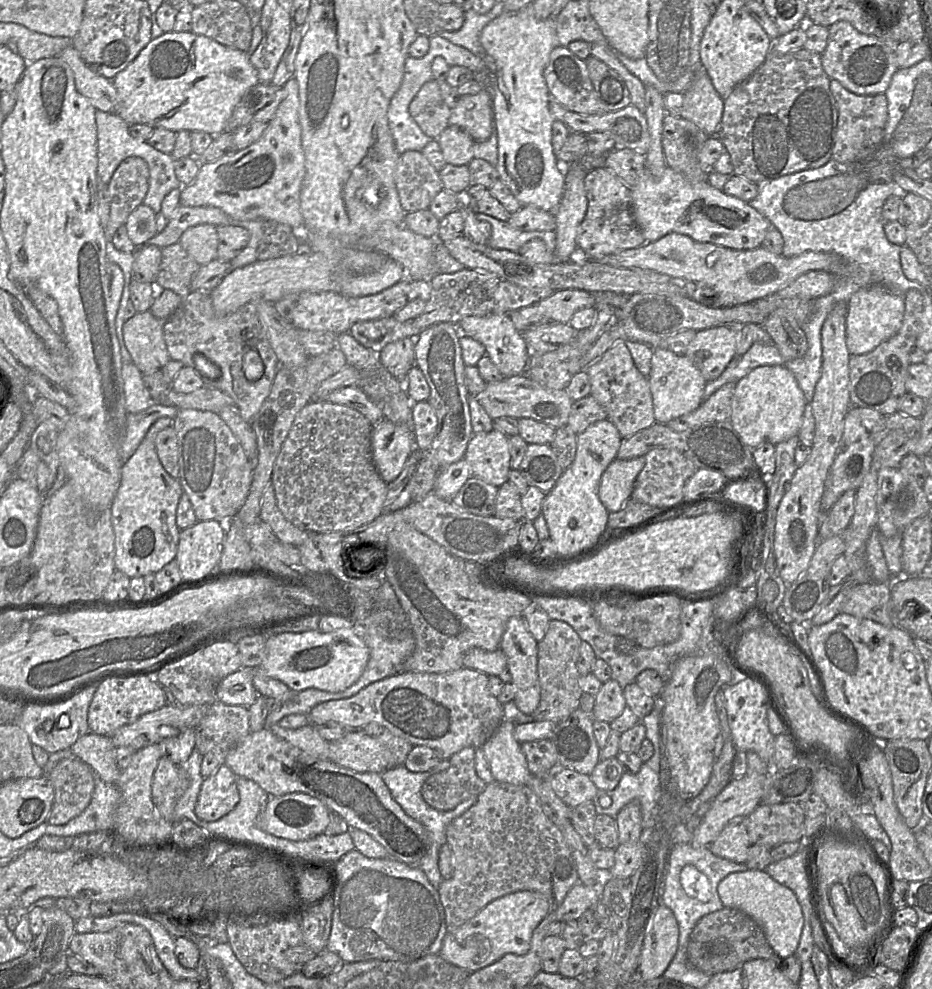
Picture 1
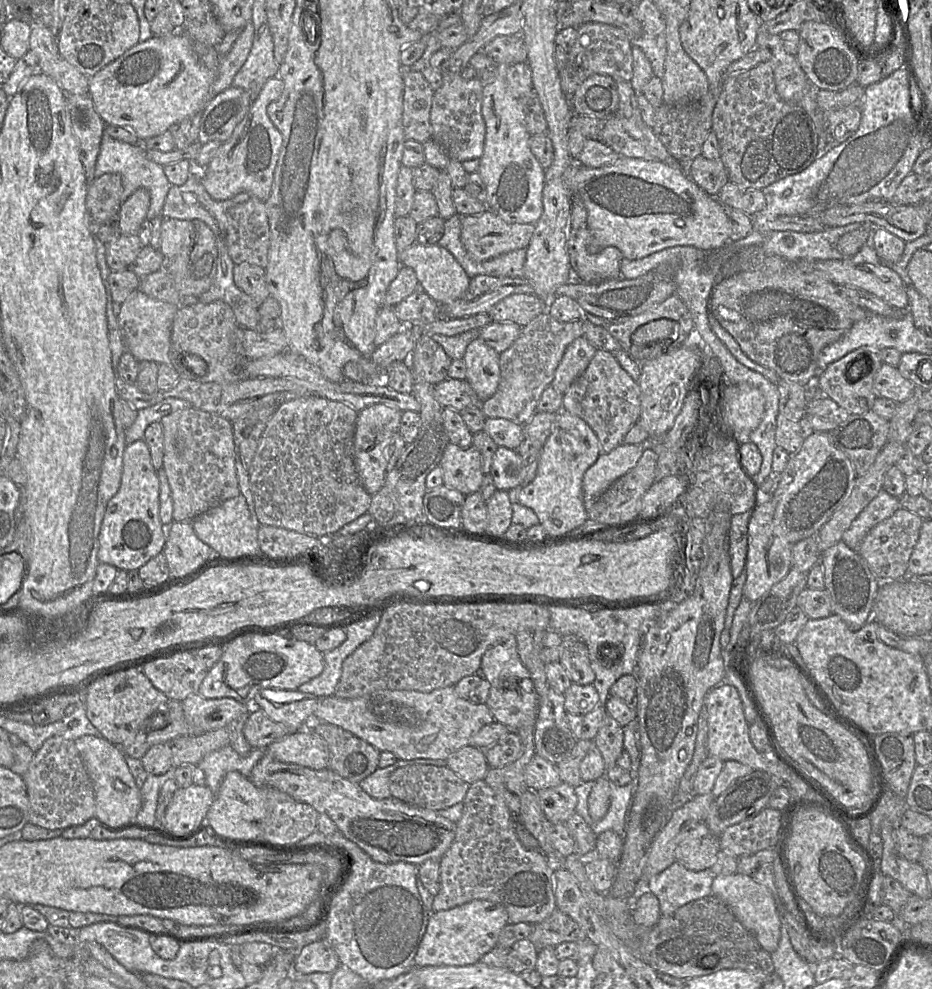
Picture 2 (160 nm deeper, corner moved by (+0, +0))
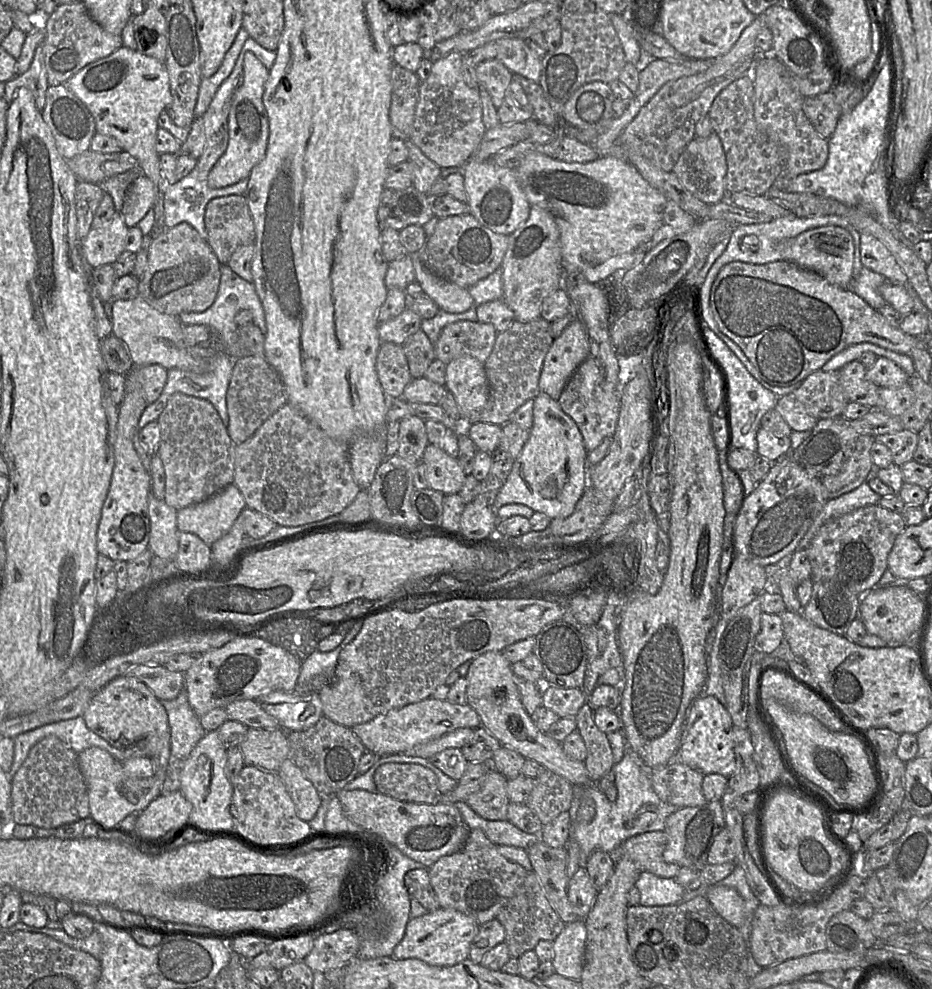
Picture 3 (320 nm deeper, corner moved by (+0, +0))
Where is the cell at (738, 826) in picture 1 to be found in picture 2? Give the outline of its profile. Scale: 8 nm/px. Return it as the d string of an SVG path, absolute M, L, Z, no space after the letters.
M700 823L677 846L675 860L686 869L701 871L710 869L719 851L719 836L714 835L705 823Z

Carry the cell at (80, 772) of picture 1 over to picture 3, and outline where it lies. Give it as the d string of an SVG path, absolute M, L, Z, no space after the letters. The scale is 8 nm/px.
M53 735L37 742L12 778L11 808L17 824L41 828L57 828L90 816L88 789L79 767L78 754Z

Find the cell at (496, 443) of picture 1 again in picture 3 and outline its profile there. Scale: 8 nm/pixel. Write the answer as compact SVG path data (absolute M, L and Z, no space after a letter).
M428 444L419 463L425 468L430 489L444 494L459 493L466 475L456 458L449 456L438 446Z

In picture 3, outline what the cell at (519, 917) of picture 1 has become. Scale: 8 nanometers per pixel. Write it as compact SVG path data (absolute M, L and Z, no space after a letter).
M440 907L409 920L405 935L391 957L398 960L419 959L432 966L453 966L468 959L472 941L478 930L479 924L472 917L452 908Z

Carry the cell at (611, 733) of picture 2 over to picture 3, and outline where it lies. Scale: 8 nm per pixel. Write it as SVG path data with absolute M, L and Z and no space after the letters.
M585 703L575 715L576 730L580 733L587 749L586 768L591 781L604 778L615 764L613 753L607 738L594 722L594 709Z

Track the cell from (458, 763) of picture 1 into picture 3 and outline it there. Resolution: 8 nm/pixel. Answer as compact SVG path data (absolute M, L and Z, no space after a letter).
M384 764L375 772L374 782L378 793L399 801L417 804L440 802L436 775L418 764Z

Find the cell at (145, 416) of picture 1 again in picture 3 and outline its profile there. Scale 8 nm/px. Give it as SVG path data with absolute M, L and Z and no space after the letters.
M214 344L211 345L211 351L215 353L207 361L207 369L203 372L197 373L189 370L182 370L172 368L167 370L167 380L160 396L151 404L147 405L142 412L138 421L138 427L143 428L151 421L157 421L158 417L167 405L169 398L177 392L194 396L209 401L216 411L218 412L223 424L228 427L229 417L226 404L226 393L232 375L235 359L229 357L224 352L218 352L218 347Z

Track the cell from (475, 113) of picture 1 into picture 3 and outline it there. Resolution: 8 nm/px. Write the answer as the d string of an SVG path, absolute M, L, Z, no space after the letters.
M453 52L433 63L429 77L421 81L410 140L441 169L463 167L472 157L486 131L479 92L468 86L461 74L464 54Z

